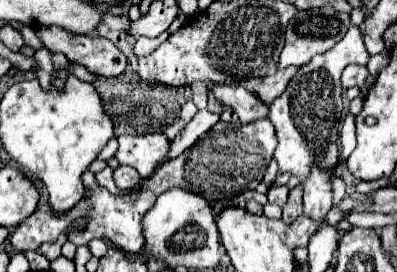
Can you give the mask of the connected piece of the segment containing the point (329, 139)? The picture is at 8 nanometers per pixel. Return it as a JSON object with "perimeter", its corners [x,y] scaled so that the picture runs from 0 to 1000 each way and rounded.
{"perimeter":[[[884,92],[874,129],[834,173],[834,188],[819,188],[809,202],[793,202],[738,298],[718,327],[708,357],[698,357],[678,386],[678,445],[688,452],[698,482],[698,548],[693,548],[693,592],[703,599],[703,621],[713,636],[743,643],[753,665],[768,665],[783,636],[783,614],[814,614],[824,629],[844,629],[854,607],[854,540],[849,540],[849,489],[859,452],[859,261],[874,239],[909,232],[924,239],[929,195],[914,158],[914,121],[904,99]]]}

